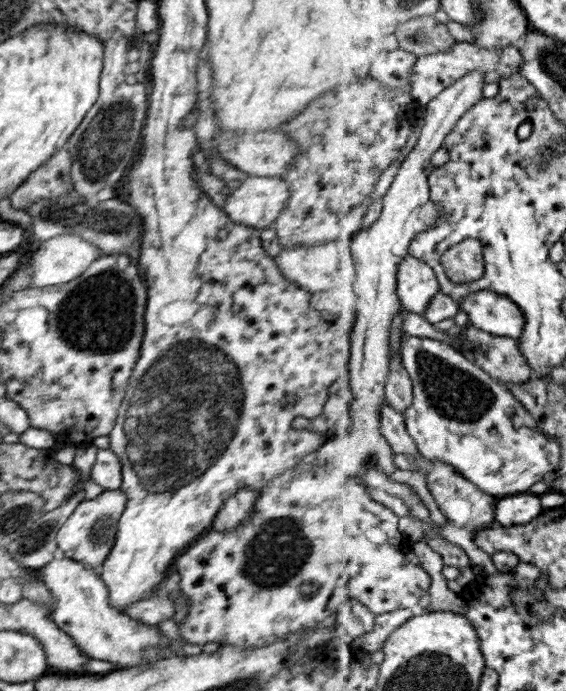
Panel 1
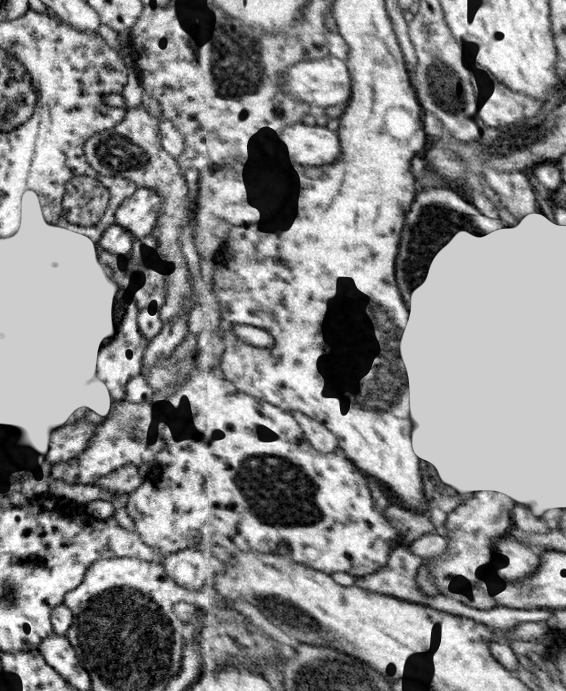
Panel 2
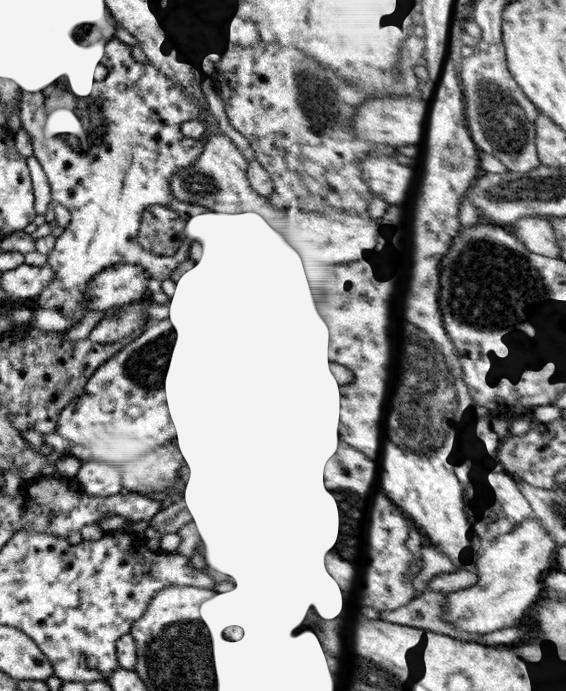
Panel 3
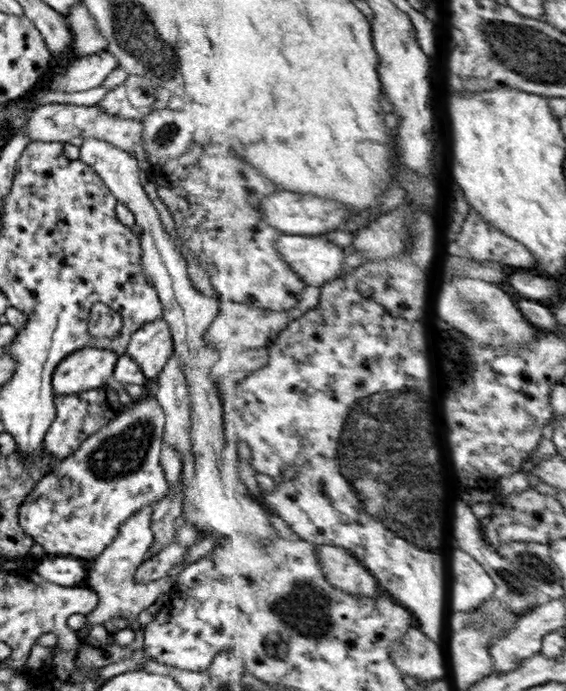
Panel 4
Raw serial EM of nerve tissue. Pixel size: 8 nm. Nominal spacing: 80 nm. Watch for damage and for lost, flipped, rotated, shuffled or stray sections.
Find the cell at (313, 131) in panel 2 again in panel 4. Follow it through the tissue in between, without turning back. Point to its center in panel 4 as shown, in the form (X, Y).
(317, 259)

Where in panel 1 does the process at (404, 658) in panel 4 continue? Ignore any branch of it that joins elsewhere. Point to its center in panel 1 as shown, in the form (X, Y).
(151, 611)

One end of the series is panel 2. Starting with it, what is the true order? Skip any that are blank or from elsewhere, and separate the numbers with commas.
2, 3, 1, 4

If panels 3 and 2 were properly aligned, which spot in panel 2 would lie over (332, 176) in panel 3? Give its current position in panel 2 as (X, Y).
(242, 139)

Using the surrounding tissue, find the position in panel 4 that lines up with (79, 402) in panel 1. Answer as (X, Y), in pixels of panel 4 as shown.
(460, 452)

